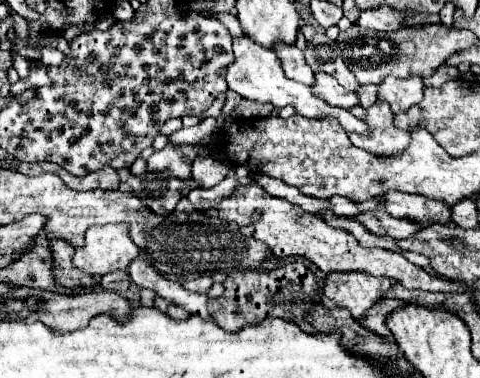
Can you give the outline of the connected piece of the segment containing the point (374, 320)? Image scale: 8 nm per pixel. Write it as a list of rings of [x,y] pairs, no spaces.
[[[381,298],[381,302],[375,302],[375,306],[371,310],[367,310],[367,314],[363,316],[363,320],[359,320],[361,326],[365,326],[367,330],[373,330],[375,334],[379,336],[389,336],[389,328],[385,326],[385,316],[403,306],[401,300],[387,300],[387,298]]]

